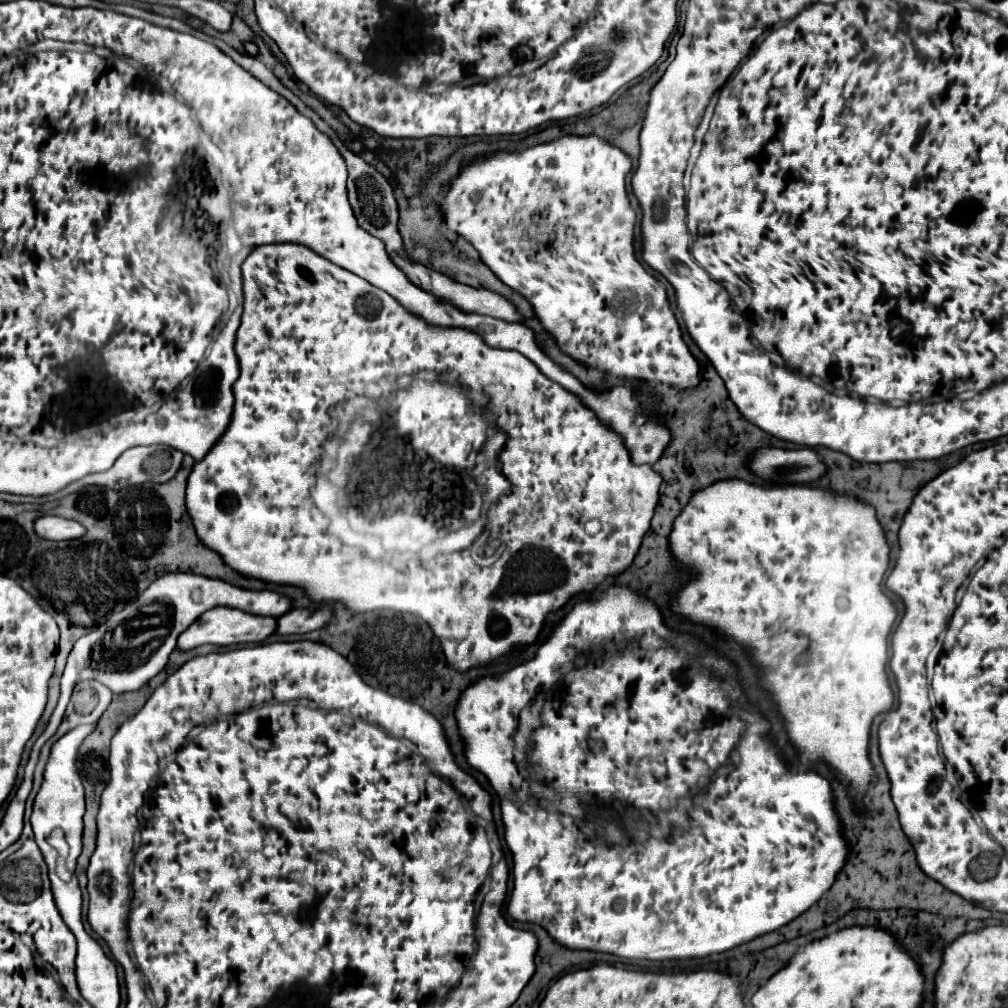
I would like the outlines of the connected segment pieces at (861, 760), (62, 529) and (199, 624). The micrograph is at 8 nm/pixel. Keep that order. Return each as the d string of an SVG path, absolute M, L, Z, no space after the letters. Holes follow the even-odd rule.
M728 478L714 482L706 486L704 490L698 490L692 494L690 502L684 506L684 510L676 516L672 522L672 532L668 536L668 546L672 548L672 558L680 570L680 574L686 578L682 588L678 592L670 592L670 608L674 614L682 616L684 620L700 626L708 626L712 632L724 636L726 640L736 642L742 648L749 649L751 661L767 662L767 673L761 674L761 686L771 693L777 706L778 714L784 719L784 732L788 736L788 742L794 746L798 758L802 762L810 764L826 764L836 778L842 782L846 792L852 796L852 800L864 800L864 796L870 790L870 784L876 778L874 764L868 754L868 742L870 742L870 728L872 720L888 712L894 702L894 692L888 682L886 674L886 662L888 662L888 634L894 626L894 620L898 616L896 604L882 592L882 578L888 568L890 558L890 546L886 540L886 534L878 522L876 508L872 504L860 502L858 498L850 498L846 494L838 494L830 488L812 488L812 486L760 486L738 478ZM774 634L782 634L782 639L774 639Z
M62 516L36 518L34 532L44 540L76 540L84 536L84 528L76 520L68 520Z
M212 608L204 612L196 622L190 624L186 632L180 634L178 638L178 648L180 650L192 650L204 644L214 644L214 646L232 646L232 644L258 644L264 642L272 632L274 632L276 618L264 618L264 616L254 616L248 612L240 612L236 608Z

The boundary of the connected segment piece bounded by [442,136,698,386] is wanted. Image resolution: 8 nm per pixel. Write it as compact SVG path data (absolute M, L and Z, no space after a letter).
M562 136L554 142L546 142L546 144L528 148L524 152L514 152L514 154L496 152L486 158L478 158L470 164L464 164L460 168L460 174L450 182L450 190L444 194L442 212L446 216L448 228L458 232L460 236L464 236L480 252L480 258L484 260L484 264L488 264L488 268L496 276L500 276L500 280L504 284L508 284L510 288L520 292L532 304L542 326L552 332L552 336L556 338L562 352L570 354L572 358L576 358L578 362L582 362L586 366L600 368L608 374L652 380L652 382L662 382L662 384L670 384L670 386L696 386L696 378L698 378L696 358L690 354L688 346L682 340L682 332L680 332L680 326L670 310L666 292L660 286L660 282L636 260L636 256L632 252L636 214L632 212L628 196L626 196L626 174L630 172L630 168L632 168L630 158L620 148L610 146L606 140L602 140L598 136Z

